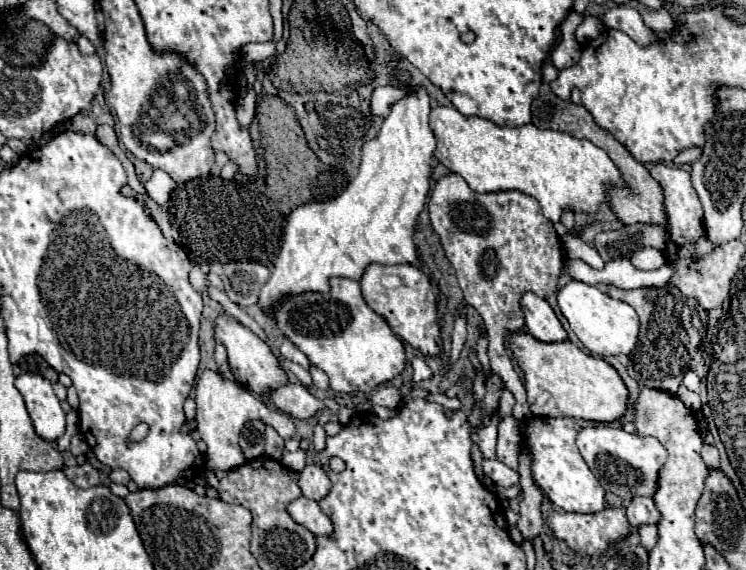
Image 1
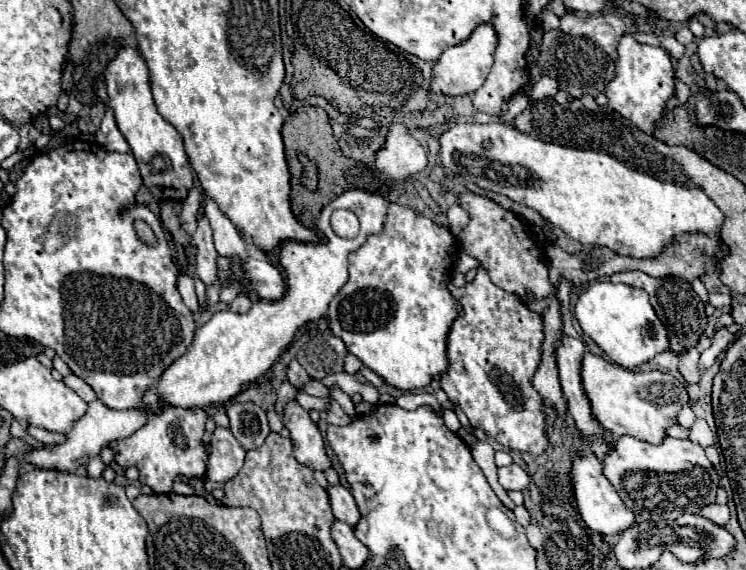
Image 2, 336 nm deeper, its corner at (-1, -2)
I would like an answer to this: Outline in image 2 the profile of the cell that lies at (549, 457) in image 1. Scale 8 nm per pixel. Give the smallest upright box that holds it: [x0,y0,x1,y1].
[571,448,635,534]

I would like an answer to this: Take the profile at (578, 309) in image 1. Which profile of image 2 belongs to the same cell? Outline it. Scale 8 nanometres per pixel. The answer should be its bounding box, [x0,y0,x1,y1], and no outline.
[573,282,667,368]

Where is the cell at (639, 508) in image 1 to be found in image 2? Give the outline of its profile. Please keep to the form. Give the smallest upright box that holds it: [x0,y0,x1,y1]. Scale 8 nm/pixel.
[697,504,729,526]

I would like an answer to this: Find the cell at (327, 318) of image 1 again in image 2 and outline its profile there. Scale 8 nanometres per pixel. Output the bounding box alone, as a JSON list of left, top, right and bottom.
[325,204,461,390]

